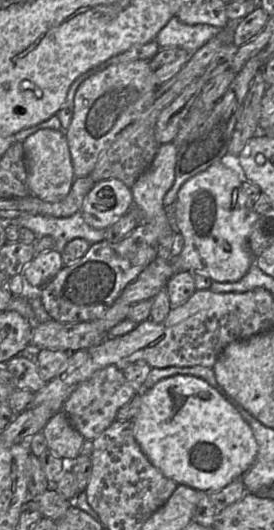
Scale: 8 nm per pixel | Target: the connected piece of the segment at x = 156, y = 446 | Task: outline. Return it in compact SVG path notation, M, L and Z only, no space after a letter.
M175 375L144 389L139 412L131 421L135 439L149 461L178 485L184 484L197 490L219 491L233 480L243 478L258 453L252 429L237 409L214 387L196 376Z

